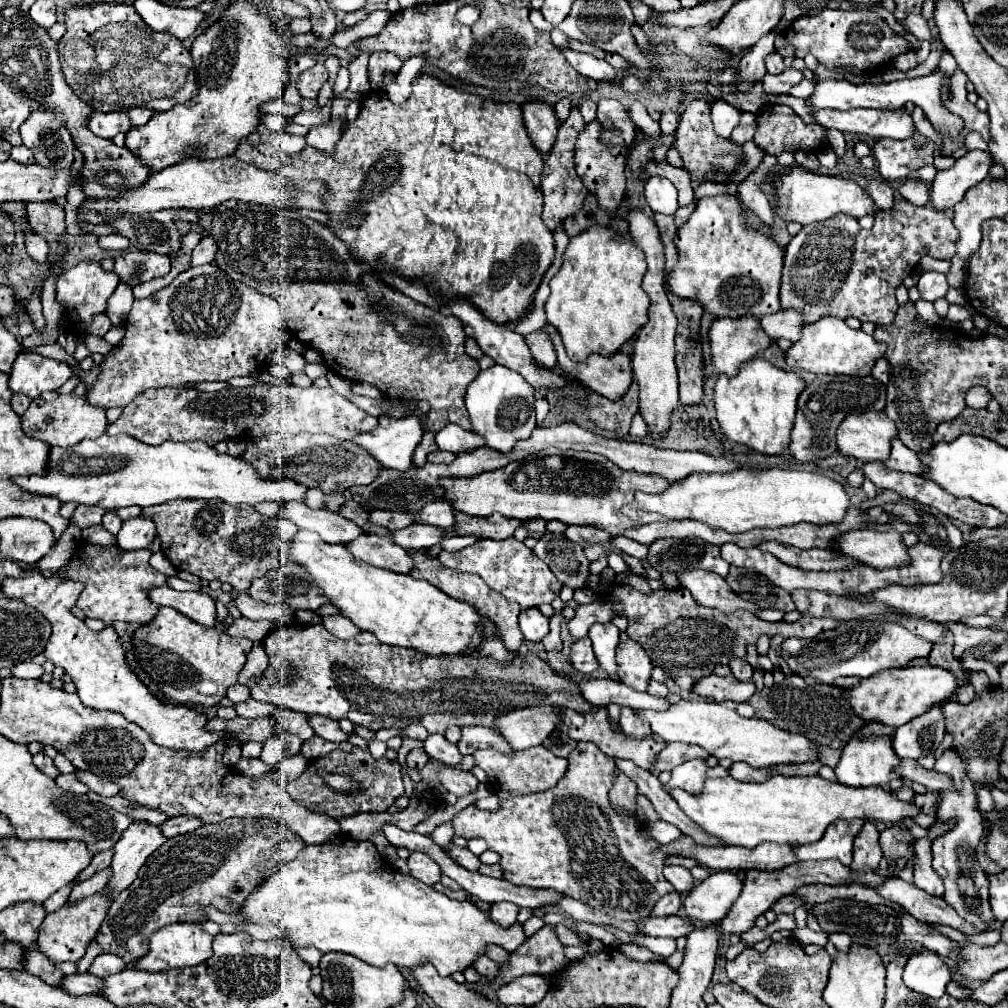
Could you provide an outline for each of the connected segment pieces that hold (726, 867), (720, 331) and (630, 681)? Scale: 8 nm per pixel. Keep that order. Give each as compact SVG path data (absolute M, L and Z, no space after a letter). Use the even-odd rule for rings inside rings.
M681 835L677 841L669 843L669 845L659 845L659 849L665 855L681 855L681 857L689 857L695 859L697 865L707 867L711 871L749 871L749 869L765 869L765 871L775 871L775 869L783 869L791 863L795 863L797 859L791 855L793 845L777 845L777 843L763 843L757 845L755 849L745 849L745 847L729 847L729 845L719 845L719 847L709 847L709 845L699 845L695 841L691 841L691 837Z
M757 317L715 319L709 327L711 361L717 373L735 375L741 363L759 355L773 339L759 329Z
M635 641L619 643L617 647L617 665L619 665L619 679L635 689L635 691L647 691L651 681L653 663L643 651L643 647Z

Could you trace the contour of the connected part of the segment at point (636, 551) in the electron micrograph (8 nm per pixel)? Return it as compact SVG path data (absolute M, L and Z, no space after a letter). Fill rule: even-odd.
M623 535L612 536L610 544L639 560L644 560L647 558L647 546L641 545L640 543L637 543L636 541L633 541Z

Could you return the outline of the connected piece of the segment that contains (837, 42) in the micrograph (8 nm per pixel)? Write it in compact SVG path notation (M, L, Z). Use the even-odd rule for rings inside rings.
M823 9L819 15L815 17L799 17L795 19L787 29L785 29L785 37L789 39L789 43L795 47L795 57L805 57L807 53L815 55L821 63L827 65L827 69L833 69L837 65L849 65L849 67L857 67L865 73L873 73L879 65L895 59L897 55L903 55L907 51L911 51L907 39L903 35L897 35L883 17L879 17L875 11L843 11L843 9Z

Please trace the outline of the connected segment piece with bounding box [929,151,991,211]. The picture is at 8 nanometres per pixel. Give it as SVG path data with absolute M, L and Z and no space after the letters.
M969 151L959 157L951 169L937 171L937 177L931 185L931 205L937 211L953 209L955 203L963 199L969 187L977 185L987 177L991 167L991 155L987 151Z

